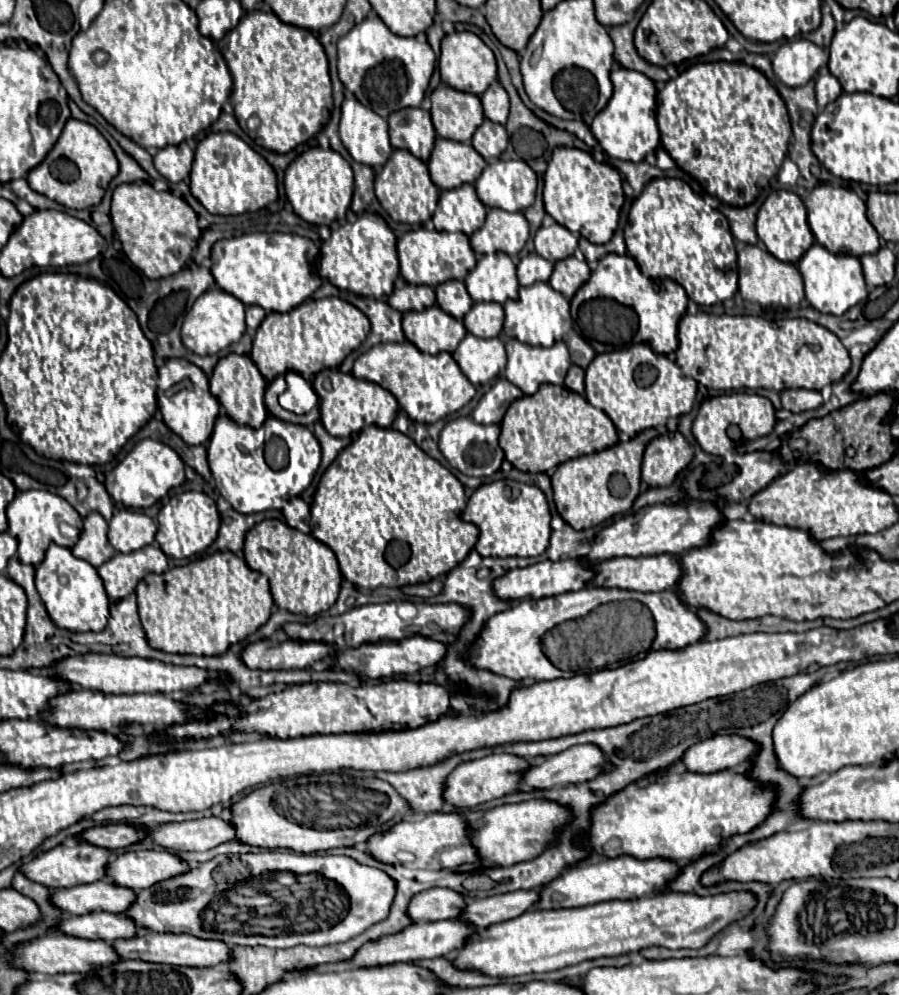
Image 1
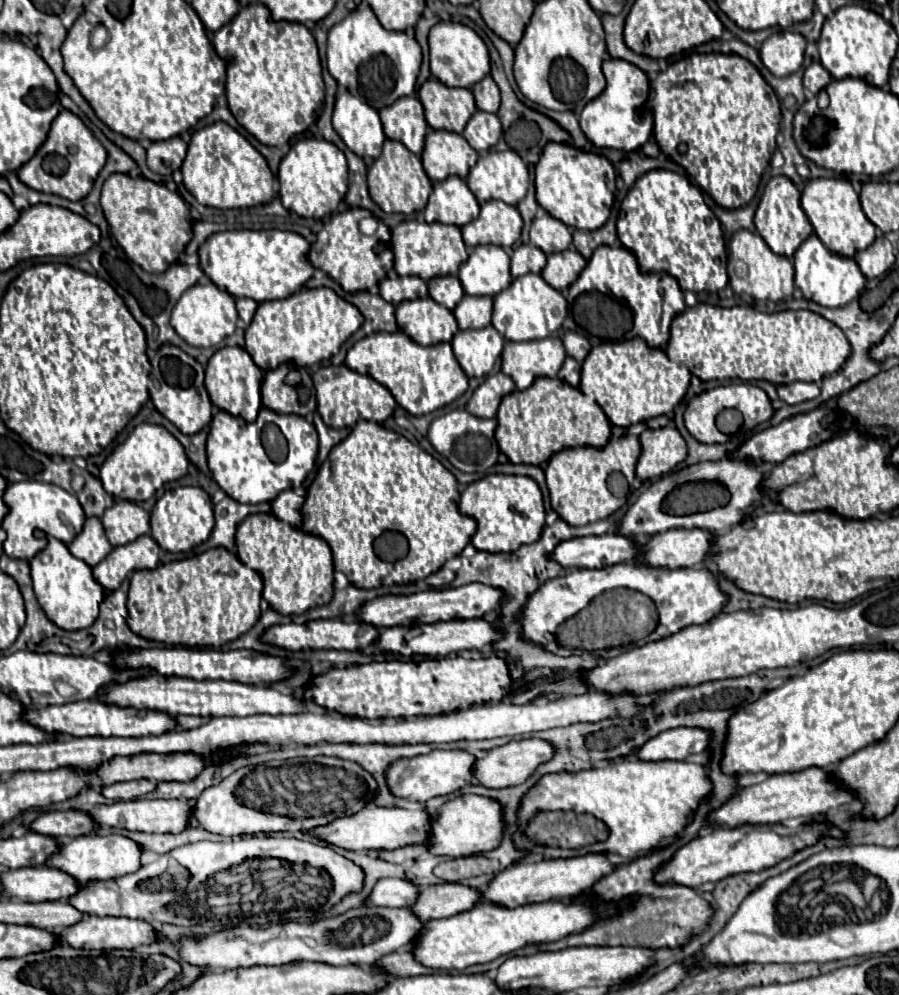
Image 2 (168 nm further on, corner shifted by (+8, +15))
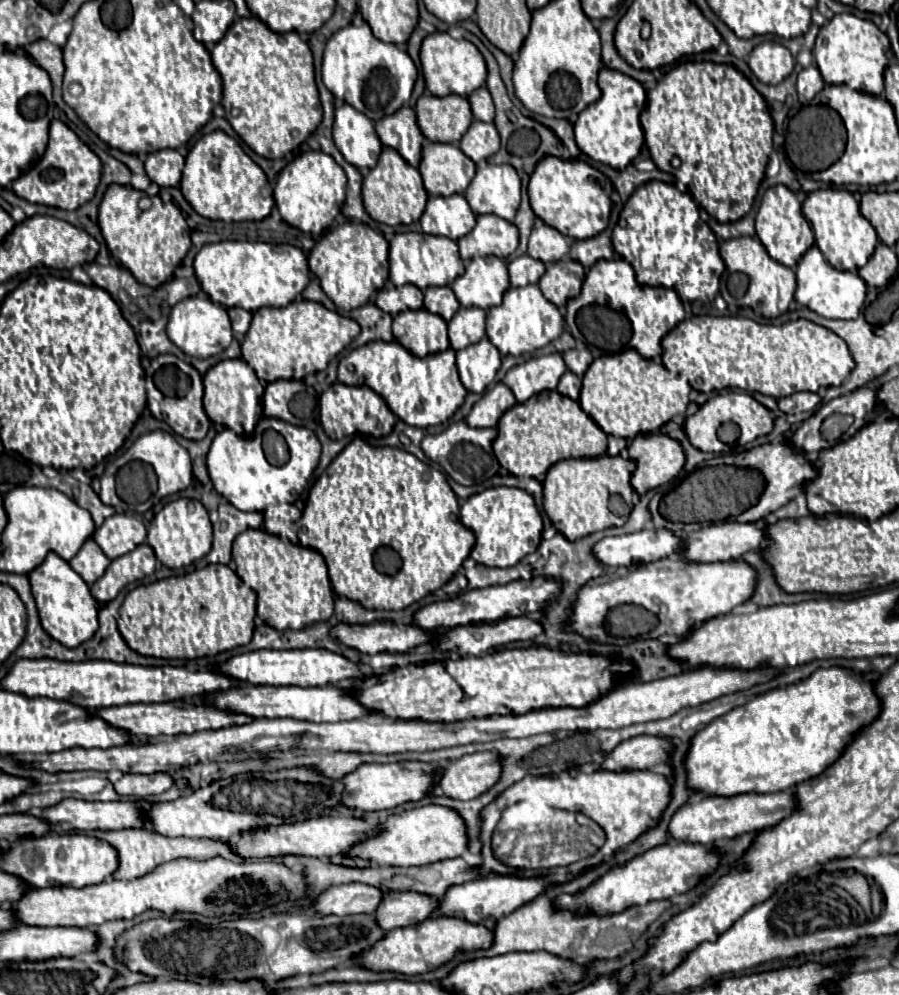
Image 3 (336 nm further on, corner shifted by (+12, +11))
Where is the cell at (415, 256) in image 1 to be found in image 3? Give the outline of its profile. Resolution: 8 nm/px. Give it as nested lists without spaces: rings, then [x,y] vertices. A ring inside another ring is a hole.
[[[407,232],[395,234],[389,244],[389,278],[395,286],[413,284],[421,290],[429,286],[451,286],[457,276],[465,272],[465,264],[459,256],[459,248],[453,240],[443,236]]]

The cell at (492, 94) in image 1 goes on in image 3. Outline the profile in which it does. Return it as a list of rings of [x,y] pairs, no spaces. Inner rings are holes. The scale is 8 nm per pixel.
[[[487,86],[477,88],[477,90],[475,90],[475,92],[469,96],[469,104],[471,104],[473,116],[475,116],[477,120],[493,122],[495,108],[493,108],[493,100],[491,100],[491,94],[489,94]]]

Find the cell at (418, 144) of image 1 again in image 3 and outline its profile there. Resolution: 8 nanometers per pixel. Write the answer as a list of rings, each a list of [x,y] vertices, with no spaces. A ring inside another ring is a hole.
[[[409,106],[399,108],[393,116],[375,122],[375,130],[383,146],[397,150],[411,166],[419,166],[423,134],[415,122],[415,110]]]

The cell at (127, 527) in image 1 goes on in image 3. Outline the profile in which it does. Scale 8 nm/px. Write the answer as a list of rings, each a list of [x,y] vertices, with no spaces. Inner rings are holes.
[[[113,514],[101,528],[97,528],[93,540],[101,546],[107,558],[115,560],[143,544],[147,540],[147,528],[131,514]]]

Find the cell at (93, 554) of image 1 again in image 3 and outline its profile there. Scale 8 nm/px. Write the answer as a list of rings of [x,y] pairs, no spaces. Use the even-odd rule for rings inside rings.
[[[87,540],[81,550],[77,552],[77,556],[73,560],[69,560],[69,566],[91,586],[93,582],[97,582],[105,568],[109,566],[109,558],[103,554],[103,550],[95,544],[95,540]]]

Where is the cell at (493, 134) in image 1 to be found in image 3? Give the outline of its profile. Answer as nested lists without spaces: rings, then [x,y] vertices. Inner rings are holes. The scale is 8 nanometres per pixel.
[[[473,120],[471,128],[459,142],[459,148],[473,160],[487,160],[499,150],[499,132],[495,124],[487,124],[481,120]]]

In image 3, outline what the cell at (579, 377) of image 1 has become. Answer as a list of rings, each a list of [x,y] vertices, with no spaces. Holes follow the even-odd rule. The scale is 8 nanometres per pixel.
[[[565,372],[559,380],[559,386],[557,386],[557,392],[571,398],[571,400],[577,400],[579,398],[579,392],[581,392],[581,378],[575,376],[573,372]]]

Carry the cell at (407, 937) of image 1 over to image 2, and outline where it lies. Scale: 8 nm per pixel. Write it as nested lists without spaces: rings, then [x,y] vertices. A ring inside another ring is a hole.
[[[361,906],[349,910],[331,920],[319,920],[315,924],[287,922],[271,926],[267,930],[259,928],[229,928],[207,936],[203,940],[183,940],[181,958],[189,964],[199,964],[209,970],[215,968],[237,968],[255,964],[287,964],[296,961],[325,962],[333,966],[345,964],[369,964],[373,966],[385,954],[411,948],[421,934],[421,920],[409,912],[409,908],[381,908],[381,906]]]

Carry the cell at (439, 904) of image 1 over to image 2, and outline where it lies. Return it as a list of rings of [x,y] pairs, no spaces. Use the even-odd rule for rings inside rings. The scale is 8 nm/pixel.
[[[383,878],[373,888],[367,904],[369,906],[393,906],[393,908],[407,906],[409,908],[409,906],[413,906],[413,900],[417,900],[417,892],[419,892],[419,888],[415,884],[409,884],[409,880]]]

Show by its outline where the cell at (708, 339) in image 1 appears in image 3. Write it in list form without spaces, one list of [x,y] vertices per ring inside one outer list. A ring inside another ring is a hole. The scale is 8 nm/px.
[[[691,316],[679,322],[661,344],[663,366],[669,372],[685,374],[697,392],[739,388],[785,398],[801,390],[817,392],[821,386],[839,386],[855,368],[847,344],[811,320],[771,326],[741,316]]]

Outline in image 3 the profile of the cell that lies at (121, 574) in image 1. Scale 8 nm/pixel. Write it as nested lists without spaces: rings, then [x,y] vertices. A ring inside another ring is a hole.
[[[149,544],[137,546],[133,552],[111,560],[105,574],[91,586],[91,594],[99,604],[113,600],[127,584],[143,580],[155,572],[157,558]]]

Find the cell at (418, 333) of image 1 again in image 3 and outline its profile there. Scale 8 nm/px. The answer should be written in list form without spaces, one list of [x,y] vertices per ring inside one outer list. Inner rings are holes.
[[[425,308],[393,316],[393,336],[417,358],[425,358],[449,348],[447,322]]]

